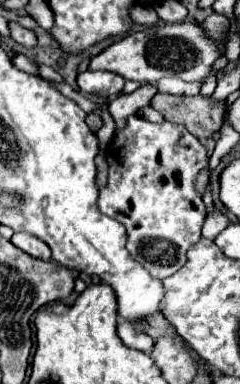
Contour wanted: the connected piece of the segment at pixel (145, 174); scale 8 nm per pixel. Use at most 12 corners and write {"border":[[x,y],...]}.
{"border":[[128,117],[98,207],[154,277],[186,263],[210,157],[178,123]]}

